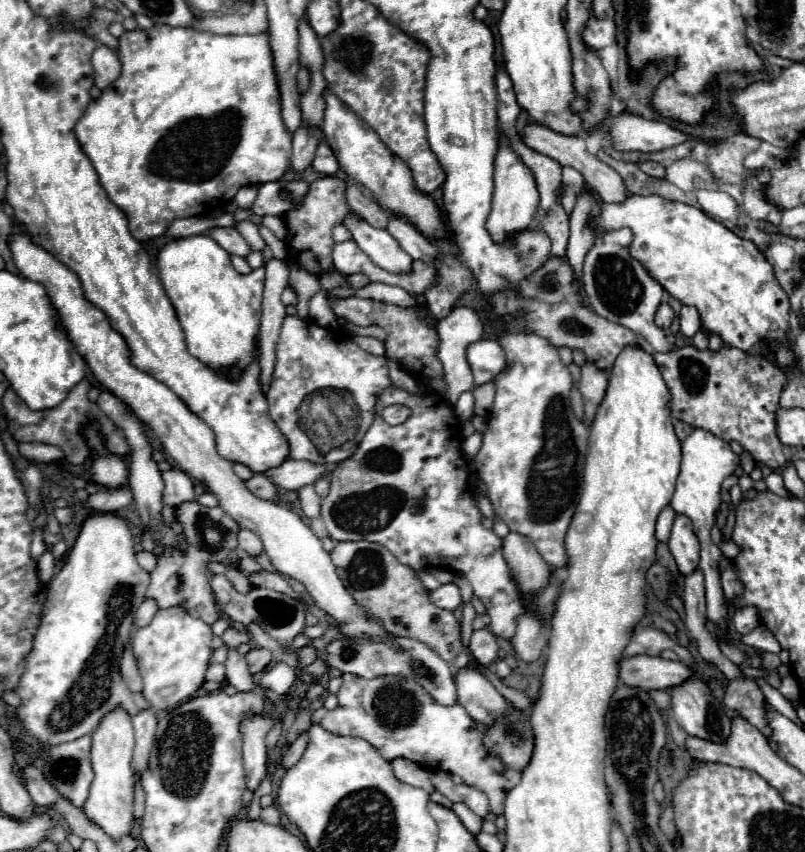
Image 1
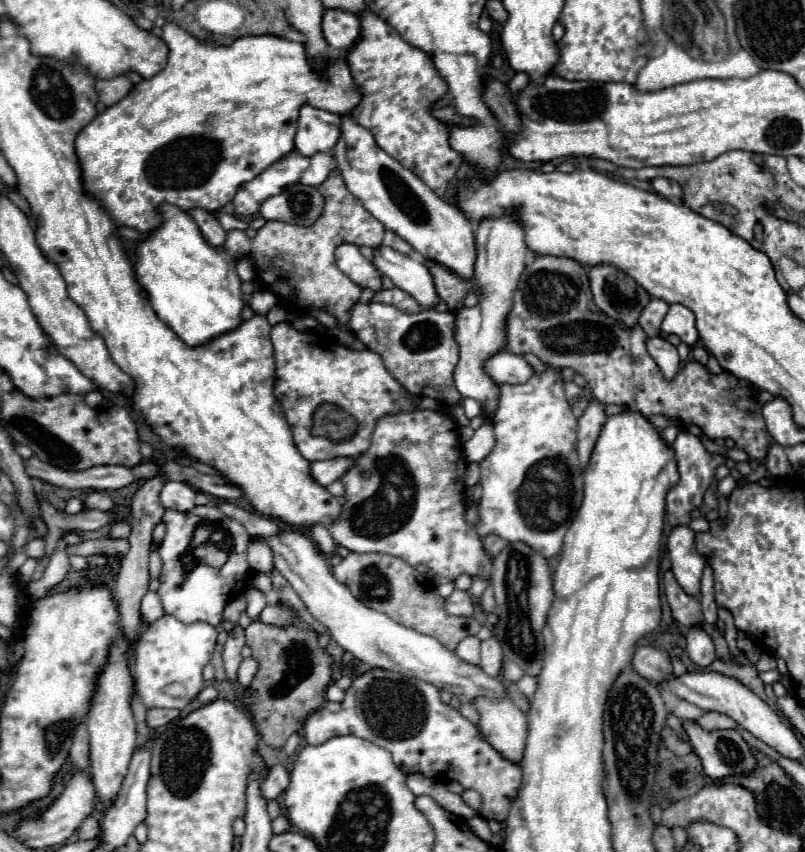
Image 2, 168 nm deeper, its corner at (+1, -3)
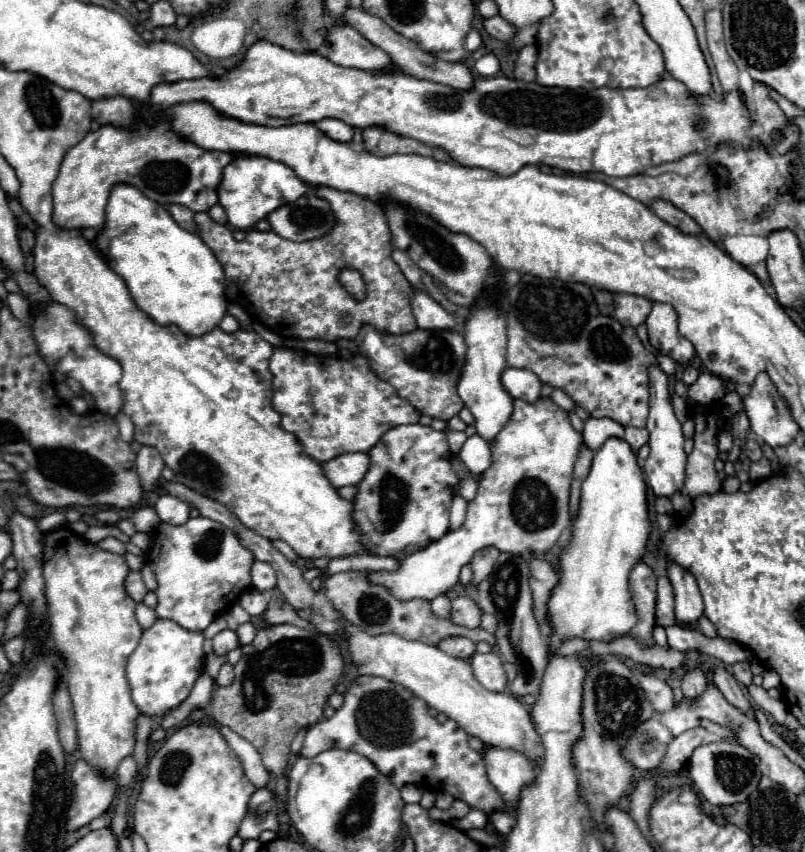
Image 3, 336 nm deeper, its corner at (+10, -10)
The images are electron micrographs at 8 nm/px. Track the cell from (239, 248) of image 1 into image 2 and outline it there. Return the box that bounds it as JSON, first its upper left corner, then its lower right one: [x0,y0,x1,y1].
[189,209,227,247]

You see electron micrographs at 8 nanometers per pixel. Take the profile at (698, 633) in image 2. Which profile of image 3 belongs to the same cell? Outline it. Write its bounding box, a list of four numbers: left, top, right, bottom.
[682,668,706,700]

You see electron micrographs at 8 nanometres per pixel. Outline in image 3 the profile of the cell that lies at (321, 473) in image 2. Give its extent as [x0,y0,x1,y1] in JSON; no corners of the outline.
[322,452,370,488]

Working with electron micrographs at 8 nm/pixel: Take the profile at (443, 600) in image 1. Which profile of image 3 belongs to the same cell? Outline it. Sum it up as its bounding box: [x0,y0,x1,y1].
[450,596,482,628]

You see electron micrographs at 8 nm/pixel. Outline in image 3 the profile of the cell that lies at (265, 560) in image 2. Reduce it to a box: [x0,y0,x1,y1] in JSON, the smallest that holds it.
[252,562,276,592]

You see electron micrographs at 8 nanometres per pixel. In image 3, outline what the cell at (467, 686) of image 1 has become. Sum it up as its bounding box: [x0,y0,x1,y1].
[484,746,536,812]

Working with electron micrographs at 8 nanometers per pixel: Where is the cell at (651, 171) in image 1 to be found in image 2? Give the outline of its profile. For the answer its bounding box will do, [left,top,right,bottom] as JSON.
[651,177,681,201]

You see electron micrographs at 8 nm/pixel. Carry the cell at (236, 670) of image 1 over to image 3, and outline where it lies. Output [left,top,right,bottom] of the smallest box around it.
[212,630,240,656]

